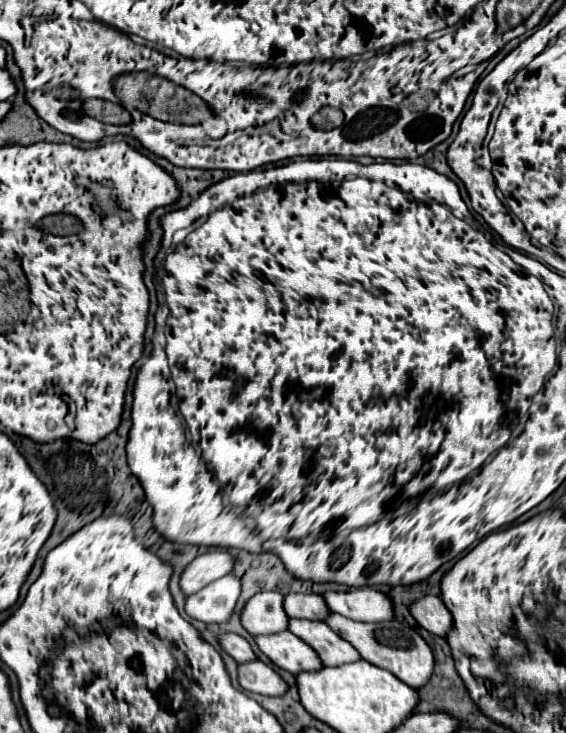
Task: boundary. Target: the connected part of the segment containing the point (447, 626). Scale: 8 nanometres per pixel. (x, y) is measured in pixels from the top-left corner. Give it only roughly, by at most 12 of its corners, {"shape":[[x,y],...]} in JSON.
{"shape":[[426,595],[410,611],[434,635],[446,637],[454,617],[440,597]]}

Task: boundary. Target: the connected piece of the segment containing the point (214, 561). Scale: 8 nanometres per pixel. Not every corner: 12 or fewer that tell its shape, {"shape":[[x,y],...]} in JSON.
{"shape":[[228,551],[204,553],[186,567],[180,587],[198,593],[234,569]]}

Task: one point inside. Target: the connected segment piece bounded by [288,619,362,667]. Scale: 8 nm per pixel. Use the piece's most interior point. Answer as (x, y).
(334, 650)

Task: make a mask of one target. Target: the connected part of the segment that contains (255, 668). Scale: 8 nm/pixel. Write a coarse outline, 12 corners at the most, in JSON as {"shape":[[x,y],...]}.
{"shape":[[242,663],[238,681],[250,693],[280,697],[288,683],[266,663]]}

